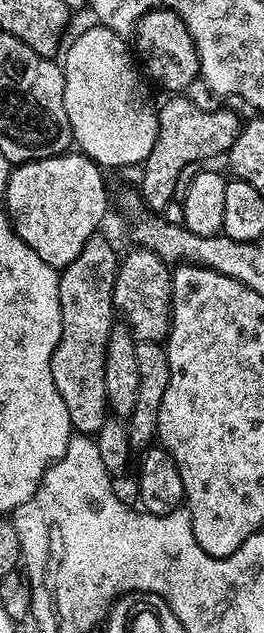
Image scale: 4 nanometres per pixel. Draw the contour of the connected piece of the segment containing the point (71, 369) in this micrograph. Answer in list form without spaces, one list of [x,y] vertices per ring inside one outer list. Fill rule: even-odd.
[[[97,233],[82,245],[82,253],[59,272],[62,333],[52,354],[54,385],[58,385],[62,401],[66,401],[73,432],[89,437],[102,429],[110,411],[106,397],[106,345],[114,326],[112,294],[120,261],[111,241],[104,233]]]

